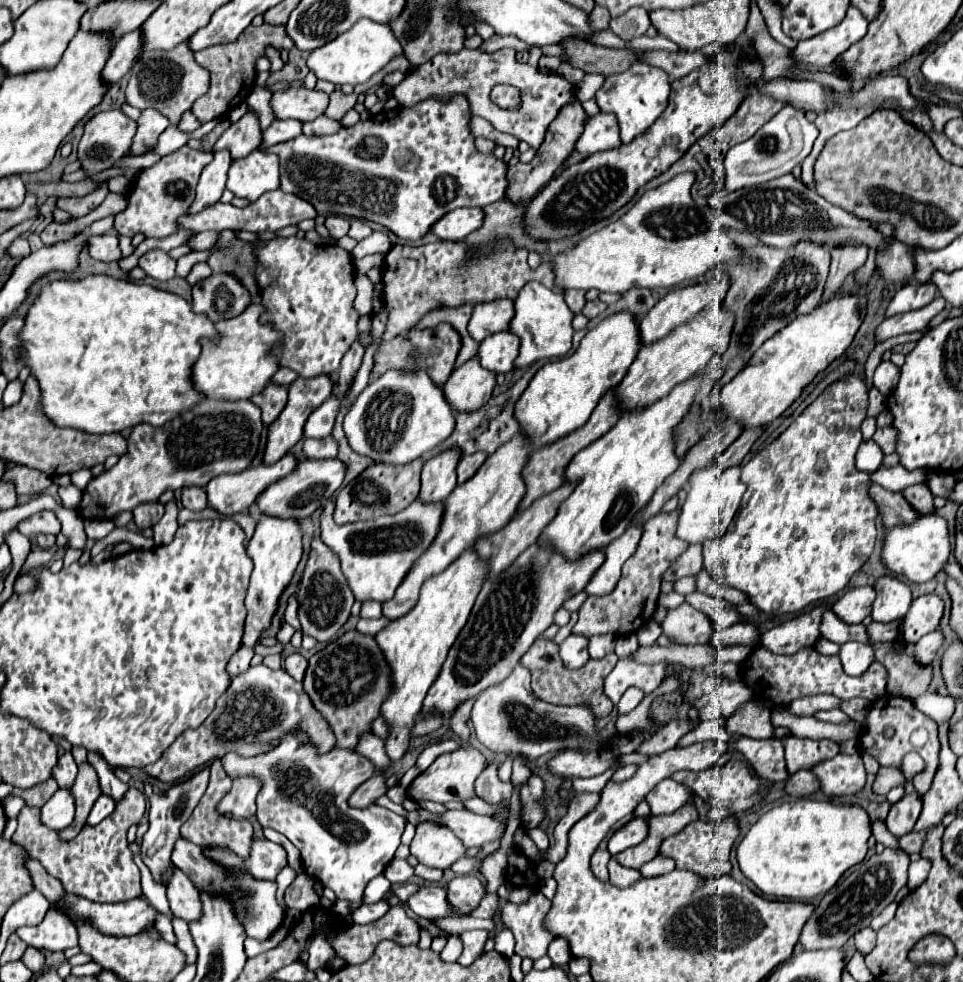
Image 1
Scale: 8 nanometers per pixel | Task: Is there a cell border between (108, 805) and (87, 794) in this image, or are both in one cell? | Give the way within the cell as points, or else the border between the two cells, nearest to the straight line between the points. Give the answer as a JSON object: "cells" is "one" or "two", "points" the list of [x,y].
{"cells":"two","points":[[85,825],[89,813],[91,812],[92,806],[96,803],[96,800],[98,800],[101,794]]}

